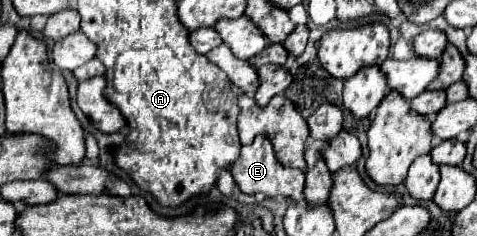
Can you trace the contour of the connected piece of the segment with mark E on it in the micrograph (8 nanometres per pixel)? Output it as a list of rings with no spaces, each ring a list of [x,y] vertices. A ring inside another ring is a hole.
[[[257,136],[253,140],[253,144],[243,146],[241,148],[241,158],[235,162],[235,166],[231,168],[231,174],[239,186],[241,192],[245,194],[265,194],[267,198],[275,198],[275,196],[285,196],[291,198],[295,202],[303,202],[303,186],[305,186],[305,174],[301,170],[293,170],[293,168],[285,168],[283,164],[279,164],[279,160],[275,158],[273,146],[265,136]]]

